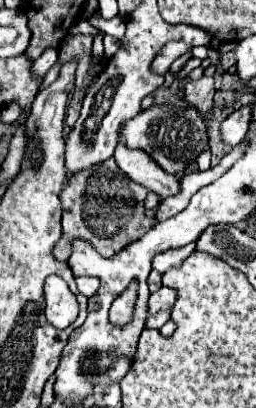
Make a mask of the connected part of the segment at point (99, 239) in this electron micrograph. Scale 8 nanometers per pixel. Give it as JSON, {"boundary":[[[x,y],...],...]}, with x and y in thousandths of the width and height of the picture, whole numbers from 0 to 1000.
{"boundary":[[[449,387],[285,426],[230,475],[246,500],[246,578],[215,603],[215,632],[254,642],[270,637],[277,588],[355,593],[402,632],[434,632],[512,593],[543,588],[613,549],[613,534],[566,525],[574,471],[582,466],[566,456],[512,446],[512,436],[465,417]]]}

